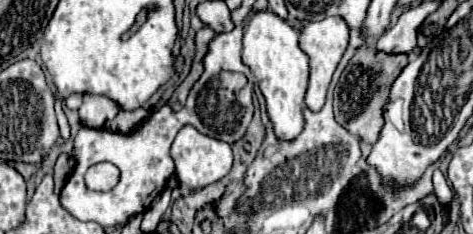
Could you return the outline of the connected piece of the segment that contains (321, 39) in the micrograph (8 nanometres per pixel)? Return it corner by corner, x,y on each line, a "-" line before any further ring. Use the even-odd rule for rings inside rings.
326,17
324,21
308,23
300,33
300,49
310,59
310,79
308,79
308,91
306,91
304,103
314,113
324,107
324,99
326,99
326,91
328,91
332,73
334,73
334,69
336,69
338,61
342,59
346,45
348,45
348,31
350,29
342,17

